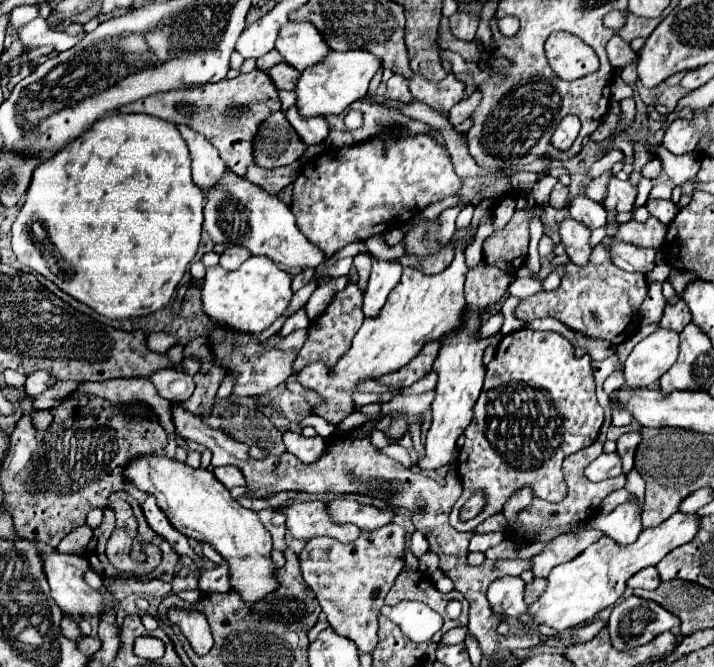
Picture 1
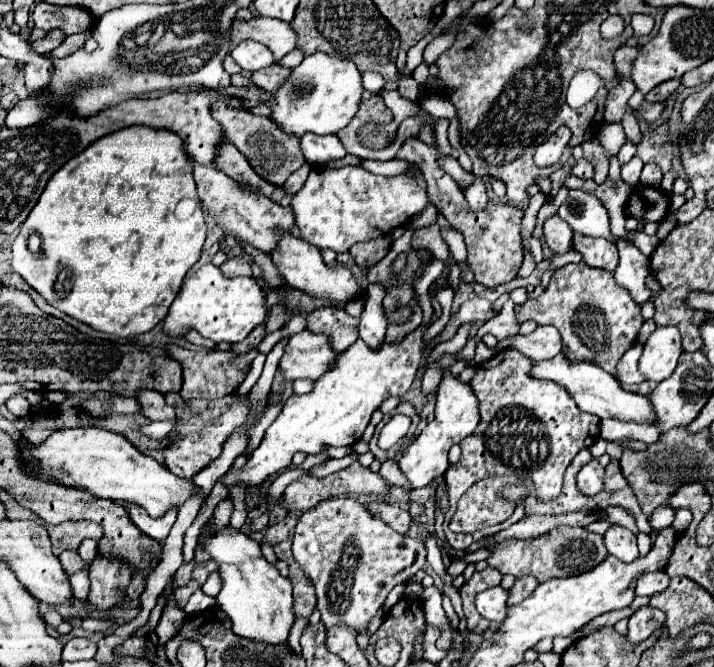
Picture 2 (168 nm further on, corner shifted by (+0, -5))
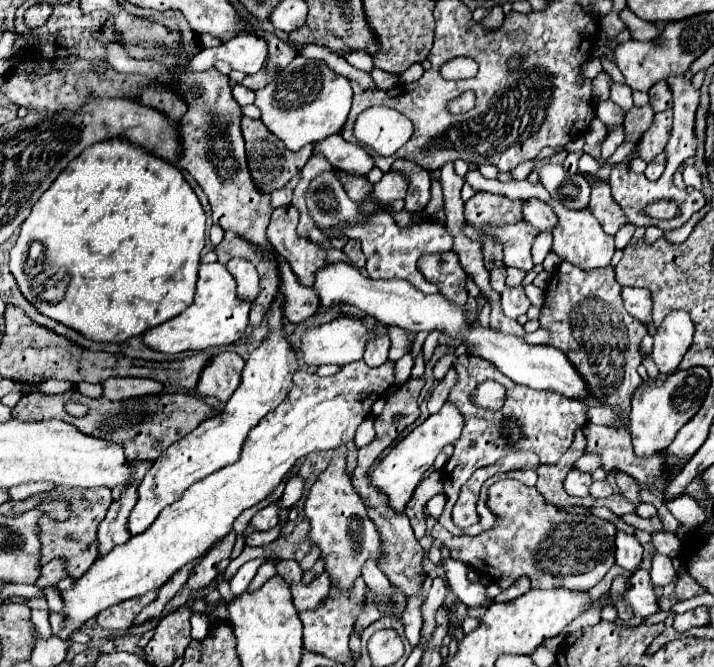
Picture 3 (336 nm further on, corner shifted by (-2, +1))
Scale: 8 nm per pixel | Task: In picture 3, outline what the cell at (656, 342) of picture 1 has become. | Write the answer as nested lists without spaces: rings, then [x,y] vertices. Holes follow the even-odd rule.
[[[671,312],[655,332],[655,344],[651,358],[661,374],[677,370],[683,354],[693,340],[693,322],[687,312]]]

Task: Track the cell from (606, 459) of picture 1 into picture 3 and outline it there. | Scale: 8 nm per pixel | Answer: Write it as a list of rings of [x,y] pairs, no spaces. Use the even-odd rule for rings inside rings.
[[[573,468],[565,478],[565,490],[571,496],[589,496],[589,486],[593,484],[593,478],[589,472],[581,472]]]

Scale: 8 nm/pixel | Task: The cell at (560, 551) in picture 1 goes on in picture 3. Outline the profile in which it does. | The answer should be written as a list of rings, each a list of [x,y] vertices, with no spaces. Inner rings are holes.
[[[499,480],[489,488],[489,508],[499,516],[499,522],[489,532],[479,536],[451,536],[441,524],[435,524],[431,536],[441,540],[451,550],[451,558],[461,560],[475,568],[481,576],[495,580],[501,588],[509,588],[519,576],[529,576],[533,588],[551,588],[565,586],[571,590],[589,590],[593,588],[613,566],[615,562],[615,526],[597,516],[569,514],[553,504],[547,504],[543,496],[519,480]]]

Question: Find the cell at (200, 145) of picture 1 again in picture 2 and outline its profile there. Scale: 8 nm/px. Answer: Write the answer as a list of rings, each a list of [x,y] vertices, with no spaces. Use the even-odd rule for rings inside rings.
[[[195,164],[193,176],[195,176],[197,192],[199,192],[203,206],[211,212],[211,216],[217,220],[217,224],[223,228],[225,234],[241,236],[245,242],[249,242],[257,250],[269,254],[277,248],[283,234],[293,230],[295,214],[293,214],[291,206],[281,208],[275,202],[269,202],[269,198],[265,198],[265,196],[243,190],[241,186],[237,186],[237,182],[233,182],[229,176],[215,170],[213,166],[197,166]]]

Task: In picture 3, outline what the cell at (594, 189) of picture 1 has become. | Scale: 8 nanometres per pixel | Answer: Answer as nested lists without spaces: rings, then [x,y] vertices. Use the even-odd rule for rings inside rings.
[[[623,288],[623,302],[625,310],[631,312],[637,320],[643,320],[643,324],[649,328],[649,332],[655,330],[651,322],[651,292],[647,288]]]

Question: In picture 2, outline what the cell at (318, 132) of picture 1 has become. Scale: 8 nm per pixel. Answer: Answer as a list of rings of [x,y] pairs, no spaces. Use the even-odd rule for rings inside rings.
[[[305,134],[305,138],[301,138],[301,150],[309,164],[325,164],[331,160],[339,160],[347,154],[341,140],[335,134],[331,136]]]

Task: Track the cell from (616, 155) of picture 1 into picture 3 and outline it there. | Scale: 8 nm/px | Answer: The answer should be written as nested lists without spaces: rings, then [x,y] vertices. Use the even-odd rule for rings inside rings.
[[[541,232],[535,238],[532,246],[532,259],[534,265],[542,264],[548,253],[551,251],[553,236],[551,232]]]

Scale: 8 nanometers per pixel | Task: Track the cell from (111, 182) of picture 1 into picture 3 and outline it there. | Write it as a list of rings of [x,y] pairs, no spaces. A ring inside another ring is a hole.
[[[105,140],[71,160],[49,190],[37,200],[29,218],[21,224],[21,236],[11,250],[9,266],[25,298],[45,316],[51,316],[97,342],[125,342],[131,336],[143,334],[145,330],[175,318],[193,302],[203,246],[205,212],[181,170],[167,160],[159,160],[159,156],[143,152],[143,148],[127,144],[127,140]],[[31,240],[43,244],[47,264],[63,276],[63,280],[55,280],[63,288],[63,300],[55,300],[55,304],[39,300],[39,288],[31,284],[31,276],[27,276],[23,268]]]

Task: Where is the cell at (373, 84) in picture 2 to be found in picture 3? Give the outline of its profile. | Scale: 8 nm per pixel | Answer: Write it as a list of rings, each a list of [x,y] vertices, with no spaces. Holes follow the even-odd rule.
[[[351,52],[351,56],[349,56],[349,54],[345,56],[345,60],[347,60],[351,66],[359,68],[359,70],[365,70],[365,72],[371,72],[371,70],[373,70],[373,60],[371,60],[371,56],[365,54],[365,52]]]

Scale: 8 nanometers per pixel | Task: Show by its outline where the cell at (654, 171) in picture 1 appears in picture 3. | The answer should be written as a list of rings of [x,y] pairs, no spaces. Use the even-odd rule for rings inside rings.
[[[659,154],[653,162],[649,162],[649,164],[647,164],[645,176],[647,176],[649,180],[657,180],[657,178],[663,174],[663,164],[665,164],[665,156],[663,156],[663,154]]]

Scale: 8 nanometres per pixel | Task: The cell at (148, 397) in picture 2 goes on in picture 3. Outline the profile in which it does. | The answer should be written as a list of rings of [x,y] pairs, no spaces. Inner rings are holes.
[[[109,378],[103,382],[103,396],[109,400],[129,400],[139,396],[157,396],[163,384],[151,378]]]

